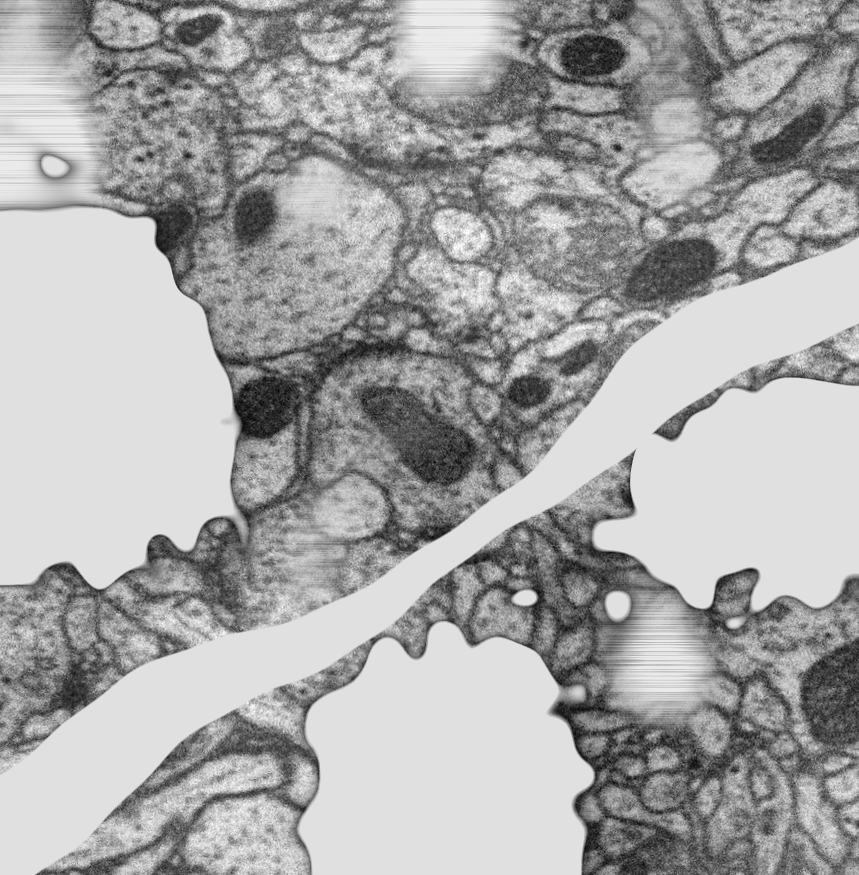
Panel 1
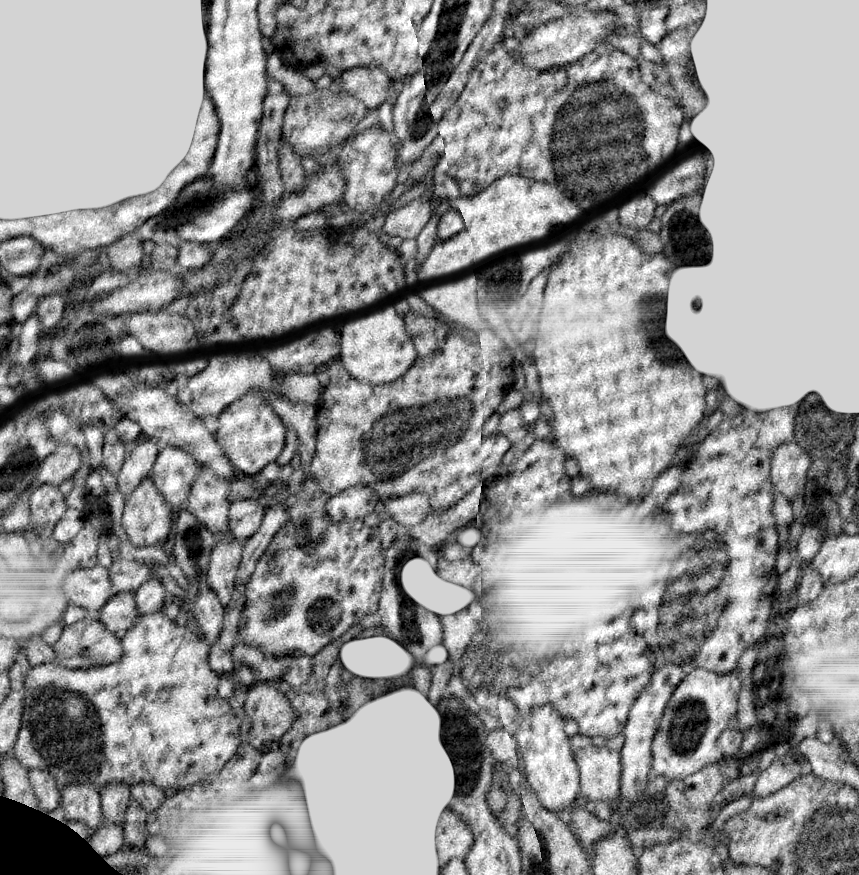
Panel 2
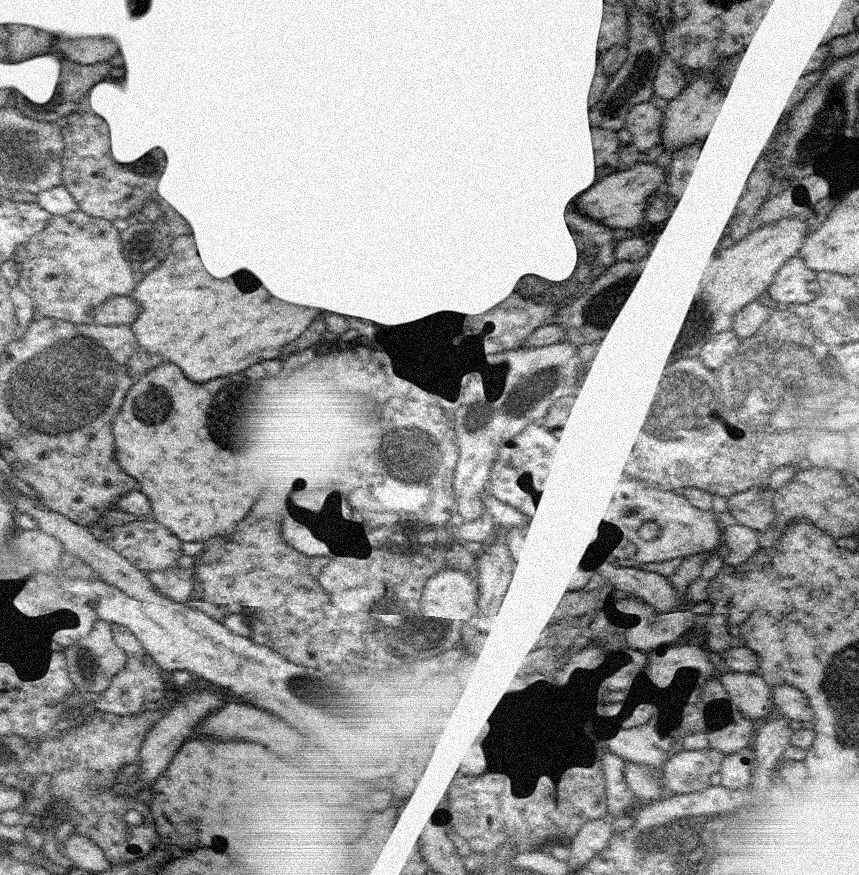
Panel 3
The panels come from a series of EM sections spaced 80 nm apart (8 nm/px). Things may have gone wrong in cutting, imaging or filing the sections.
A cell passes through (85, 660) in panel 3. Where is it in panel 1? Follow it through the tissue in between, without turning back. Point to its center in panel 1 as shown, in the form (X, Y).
(81, 625)

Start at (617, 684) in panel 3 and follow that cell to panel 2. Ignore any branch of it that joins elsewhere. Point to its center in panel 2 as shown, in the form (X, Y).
(173, 471)

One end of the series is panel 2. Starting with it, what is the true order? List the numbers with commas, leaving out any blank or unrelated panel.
2, 1, 3

